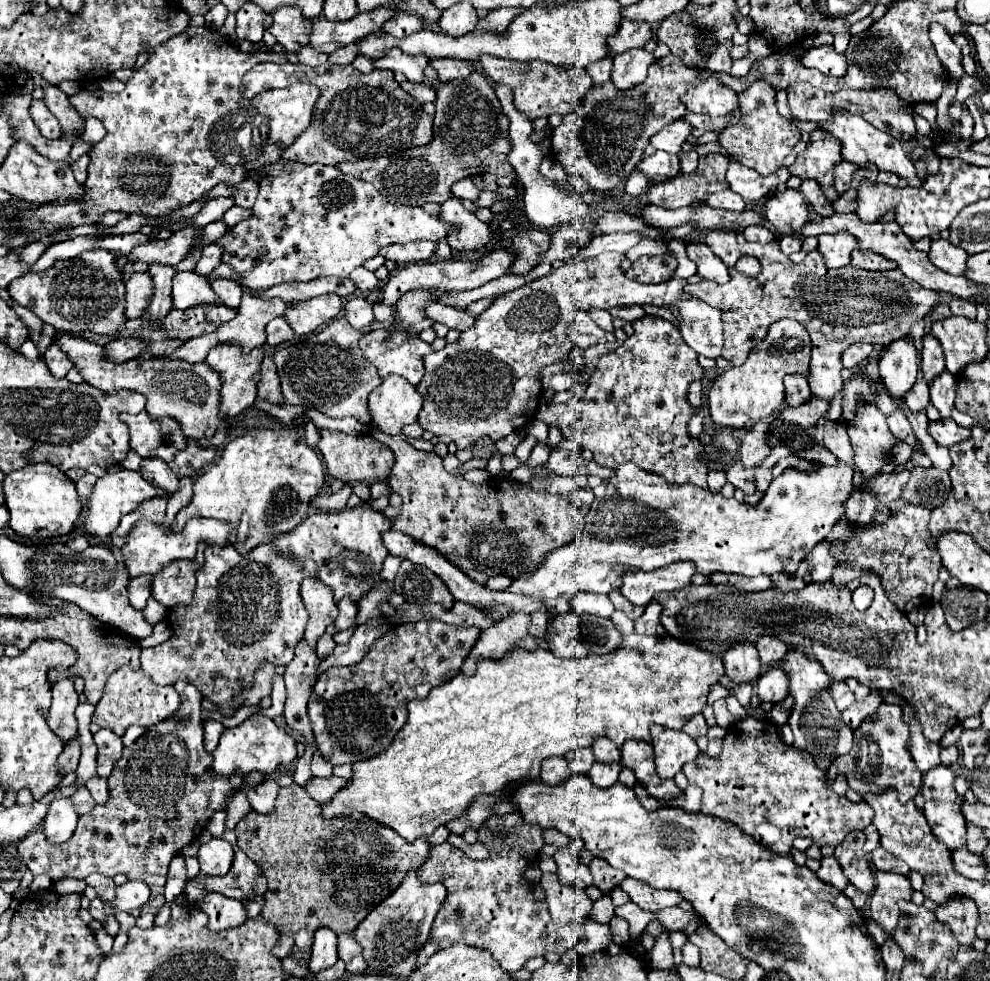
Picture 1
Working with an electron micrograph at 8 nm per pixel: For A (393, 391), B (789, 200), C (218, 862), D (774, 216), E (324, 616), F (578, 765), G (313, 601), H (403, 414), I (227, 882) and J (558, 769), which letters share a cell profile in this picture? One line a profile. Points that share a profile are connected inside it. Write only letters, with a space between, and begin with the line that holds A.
A H
B D
C
E G
F
I
J

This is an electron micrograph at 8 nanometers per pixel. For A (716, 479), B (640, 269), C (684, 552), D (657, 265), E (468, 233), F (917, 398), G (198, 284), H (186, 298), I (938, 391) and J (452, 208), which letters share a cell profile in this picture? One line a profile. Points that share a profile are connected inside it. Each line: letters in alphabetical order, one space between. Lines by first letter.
A
B D
C
E J
F
G H
I

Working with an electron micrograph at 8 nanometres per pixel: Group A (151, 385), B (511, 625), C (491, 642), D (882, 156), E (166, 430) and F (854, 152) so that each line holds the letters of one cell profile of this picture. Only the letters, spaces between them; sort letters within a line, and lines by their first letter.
A
B C
D F
E

